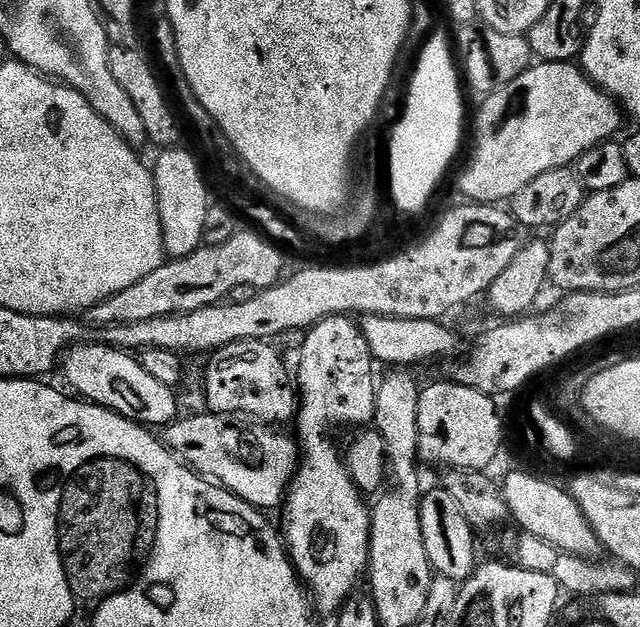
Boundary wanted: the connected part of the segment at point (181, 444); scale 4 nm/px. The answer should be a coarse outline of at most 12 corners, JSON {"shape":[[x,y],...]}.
{"shape":[[184,414],[163,444],[250,507],[278,508],[301,456],[271,425]]}

